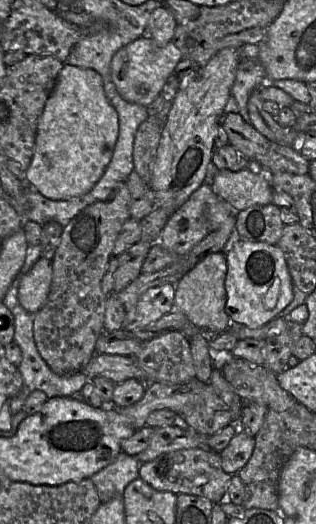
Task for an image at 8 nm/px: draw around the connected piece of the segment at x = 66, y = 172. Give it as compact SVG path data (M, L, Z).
M65 63L38 120L34 154L26 179L39 193L53 200L85 195L99 181L111 161L118 130L118 113L106 97L101 75L93 69Z

